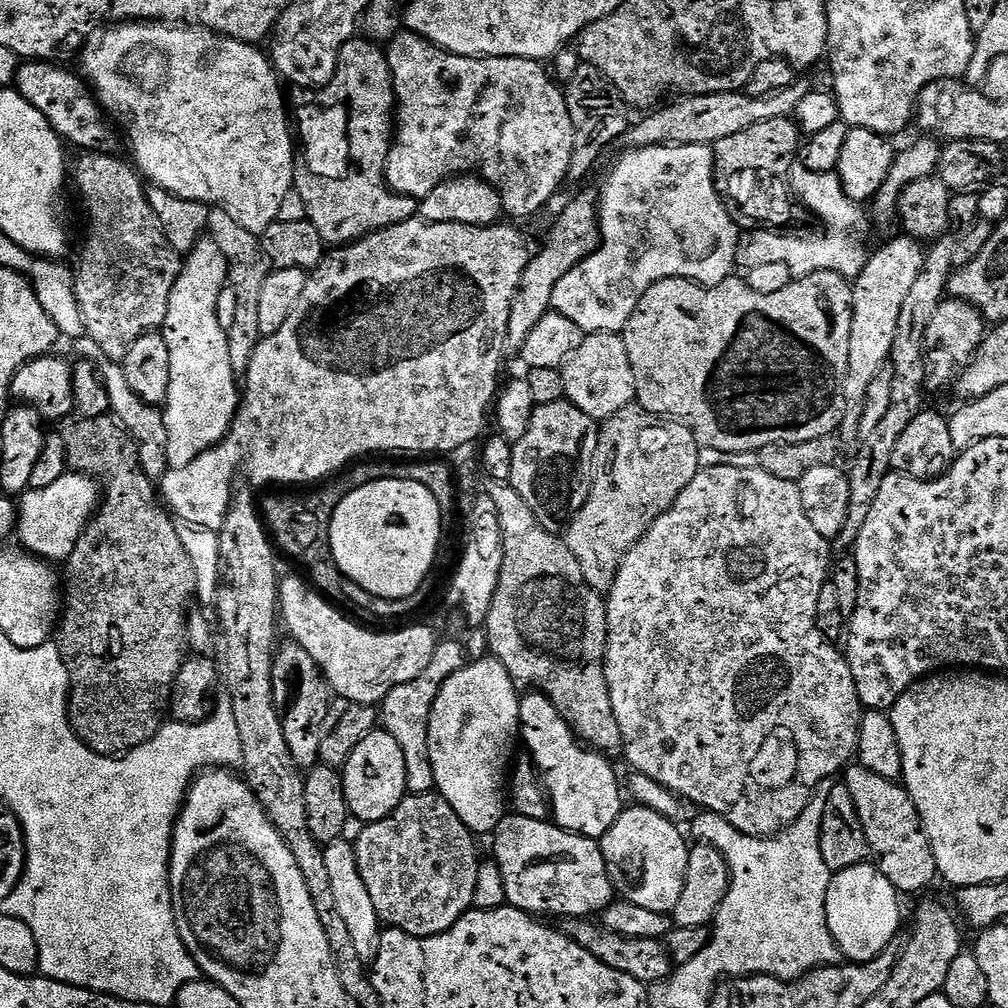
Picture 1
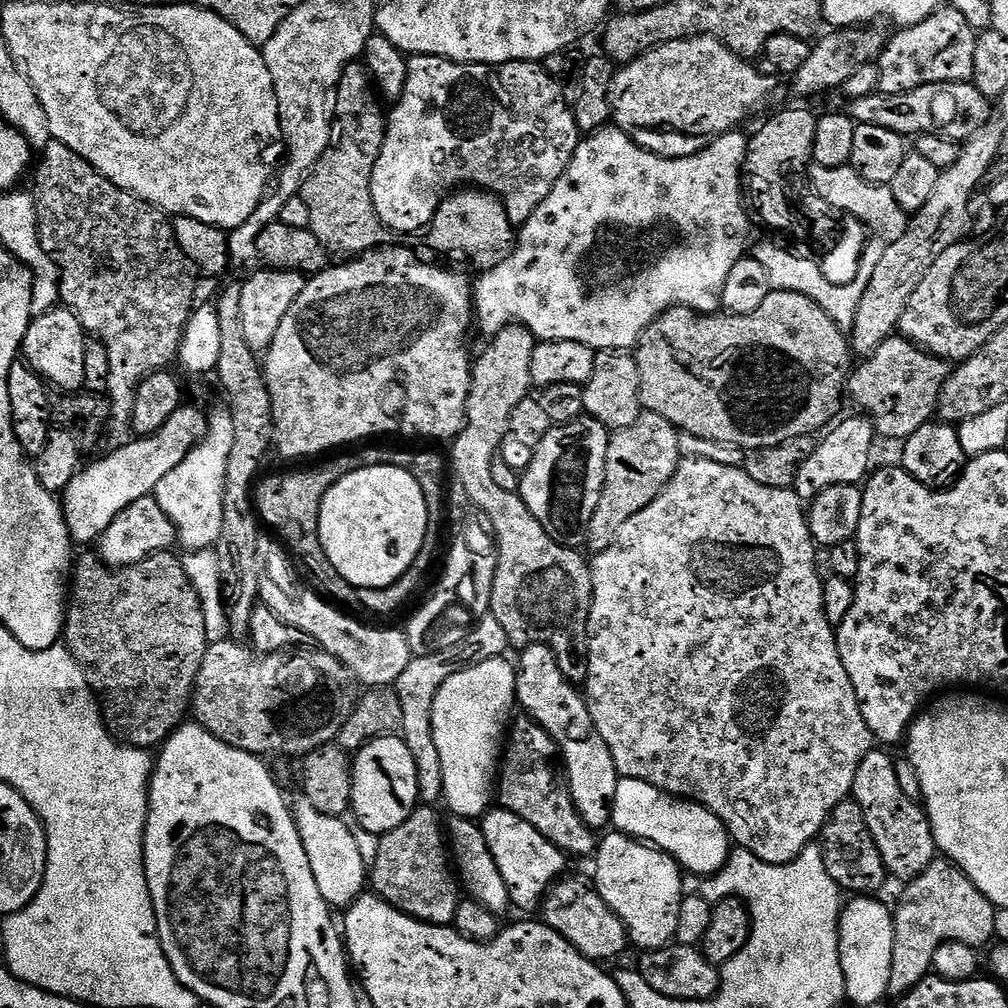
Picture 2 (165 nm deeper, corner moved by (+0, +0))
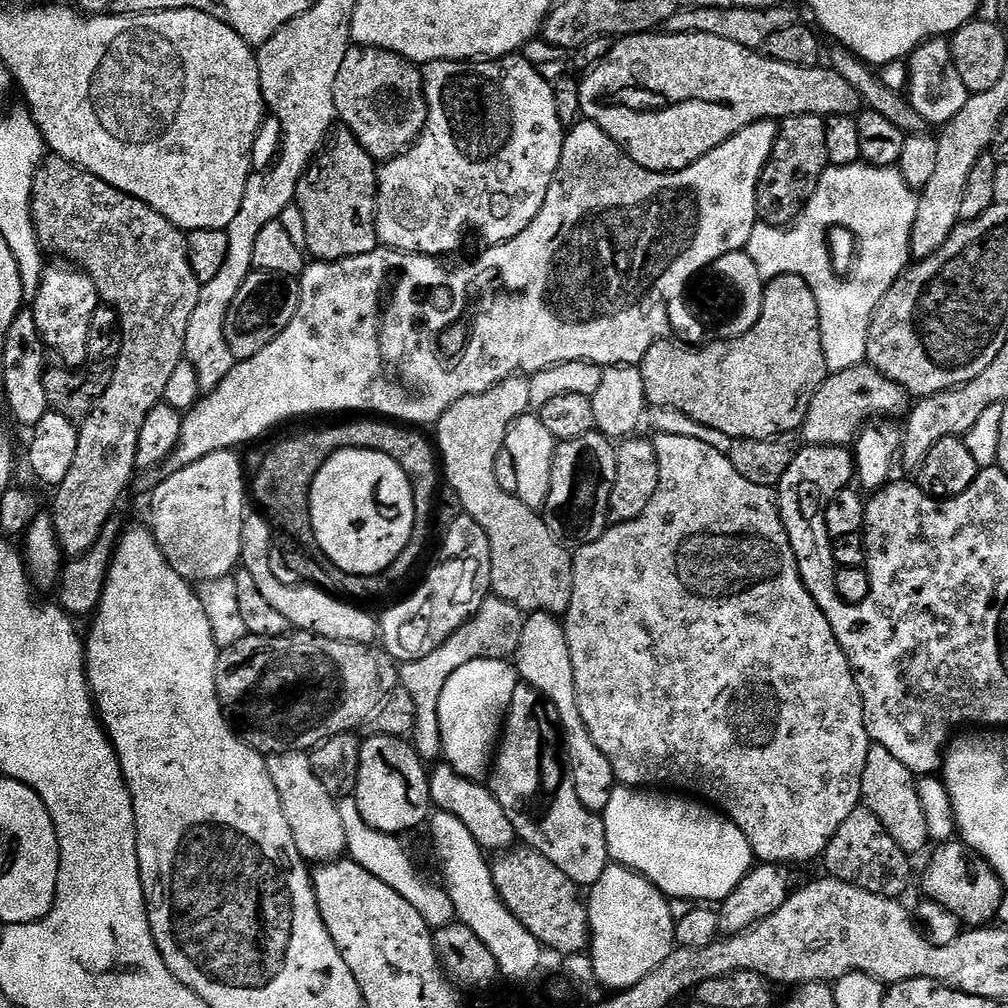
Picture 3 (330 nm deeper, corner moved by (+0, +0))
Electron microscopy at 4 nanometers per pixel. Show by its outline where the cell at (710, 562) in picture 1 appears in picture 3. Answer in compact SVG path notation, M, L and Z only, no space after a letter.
M659 434L652 440L654 450L658 454L658 490L654 498L650 498L650 506L638 514L630 522L612 524L604 529L602 538L590 542L586 546L575 549L572 557L572 573L574 574L574 590L570 594L570 606L562 617L562 623L566 630L566 642L570 646L570 662L574 662L574 690L578 694L578 710L582 714L582 722L590 730L590 738L594 738L594 746L606 754L610 766L614 770L617 781L626 788L639 788L641 790L675 790L680 794L691 794L709 805L715 806L728 819L733 820L746 834L746 838L752 847L752 855L757 861L766 864L778 864L781 866L793 866L792 864L804 864L807 860L823 857L830 838L850 818L850 814L862 801L862 770L866 770L866 754L870 747L866 722L864 721L864 703L860 697L860 691L856 685L856 673L853 672L842 646L838 646L838 638L834 638L834 630L830 630L830 622L826 622L826 614L814 602L814 598L806 590L802 578L798 574L798 566L794 558L794 550L790 546L790 538L784 529L784 523L780 517L780 502L777 493L769 486L754 486L747 478L742 478L738 470L734 470L732 463L728 461L725 453L714 450L714 446L706 446L706 442L698 442L698 438L678 438L678 434Z

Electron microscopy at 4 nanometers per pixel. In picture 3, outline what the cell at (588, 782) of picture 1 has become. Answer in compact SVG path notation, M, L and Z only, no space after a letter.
M533 612L525 619L514 667L517 677L523 683L544 695L560 720L562 747L578 802L582 802L586 810L603 814L618 781L606 754L594 746L594 738L590 738L586 722L582 722L582 714L578 710L578 694L574 690L574 662L570 662L570 646L566 642L566 630L561 617L551 616L548 612Z

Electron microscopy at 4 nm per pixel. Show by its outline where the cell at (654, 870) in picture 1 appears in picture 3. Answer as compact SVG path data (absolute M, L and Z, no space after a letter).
M612 862L586 892L590 955L601 989L615 994L642 982L677 947L676 922L669 897L633 868Z

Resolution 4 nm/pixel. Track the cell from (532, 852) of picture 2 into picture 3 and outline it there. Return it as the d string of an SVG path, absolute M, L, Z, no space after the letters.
M446 762L437 763L429 771L428 785L433 805L441 812L454 814L454 818L458 818L466 830L474 834L474 842L478 842L485 853L499 854L517 843L514 826L510 826L510 818L506 818L502 806L498 806L498 798L494 798L491 788L475 780L462 778Z

